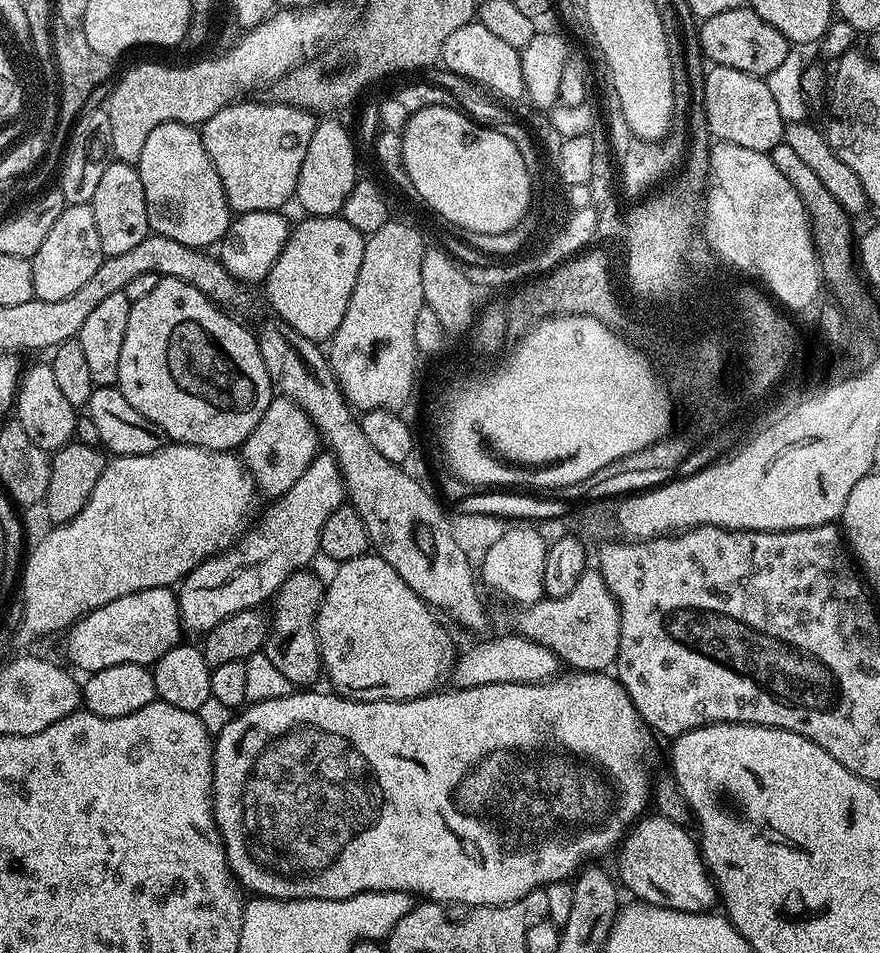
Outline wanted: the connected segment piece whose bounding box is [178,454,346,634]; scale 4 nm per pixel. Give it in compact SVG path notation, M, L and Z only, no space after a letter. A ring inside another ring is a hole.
M317 454L310 462L306 474L286 490L286 494L275 497L272 504L265 512L264 517L255 526L249 527L247 533L240 537L231 548L225 552L219 552L217 556L204 560L190 573L185 576L178 585L178 599L180 601L180 623L185 629L188 628L197 634L208 632L218 622L230 618L247 608L259 609L260 603L271 601L276 591L290 578L290 574L307 569L308 564L320 552L320 535L322 526L326 526L326 518L334 514L345 503L346 493L344 480L340 475L339 466L331 454Z

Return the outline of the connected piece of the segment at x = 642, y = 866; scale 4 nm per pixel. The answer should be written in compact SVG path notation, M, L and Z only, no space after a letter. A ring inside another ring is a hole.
M659 814L645 815L628 829L627 836L618 848L620 861L617 862L616 868L620 871L619 883L621 885L624 883L636 895L633 897L637 901L658 904L683 912L706 912L713 907L712 903L714 905L717 903L716 881L712 879L712 874L708 871L707 864L704 863L699 843L694 839L693 833L691 836L687 832L688 830L685 825L670 822Z

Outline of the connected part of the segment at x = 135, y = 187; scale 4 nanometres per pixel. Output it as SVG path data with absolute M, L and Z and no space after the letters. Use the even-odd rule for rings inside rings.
M110 162L102 170L102 178L94 190L91 202L94 210L94 226L98 226L98 242L102 242L105 256L126 254L126 250L138 246L142 238L150 235L146 214L146 190L142 190L142 178L135 164Z

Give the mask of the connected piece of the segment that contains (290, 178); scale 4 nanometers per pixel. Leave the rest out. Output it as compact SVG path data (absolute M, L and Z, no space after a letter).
M233 102L218 110L218 114L214 114L199 129L199 134L206 146L206 154L210 154L210 162L214 162L214 170L218 170L222 190L233 213L275 212L283 209L283 204L295 197L298 174L302 170L302 158L306 158L306 146L310 146L310 138L314 138L318 120L304 108L295 108L289 104L244 103Z

